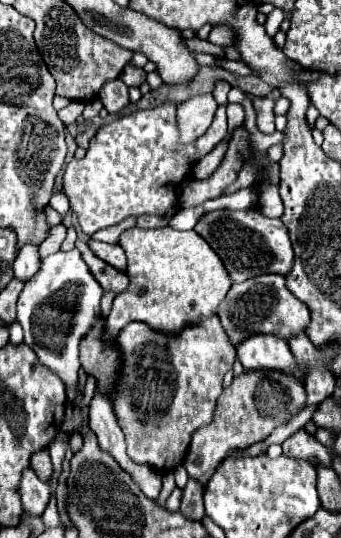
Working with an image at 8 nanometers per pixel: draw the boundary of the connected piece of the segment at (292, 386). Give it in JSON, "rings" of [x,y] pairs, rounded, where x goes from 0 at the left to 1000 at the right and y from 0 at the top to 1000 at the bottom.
{"rings":[[[716,691],[686,703],[686,710],[657,721],[651,736],[639,740],[628,784],[581,799],[551,829],[545,851],[534,866],[551,877],[551,888],[575,892],[581,900],[604,903],[610,888],[633,877],[633,866],[669,851],[680,836],[727,833],[751,822],[768,822],[809,792],[845,784],[868,773],[891,755],[891,714],[868,710],[815,691]]]}

